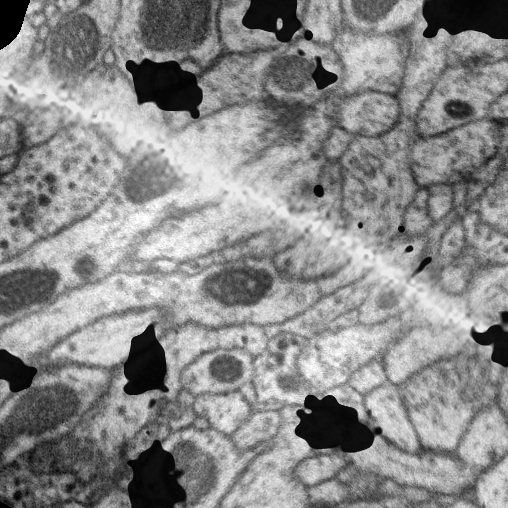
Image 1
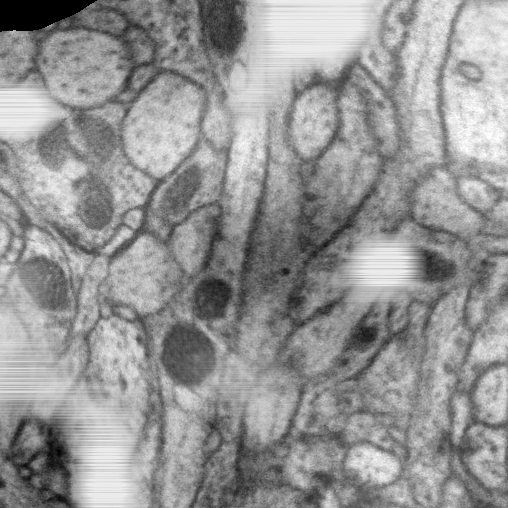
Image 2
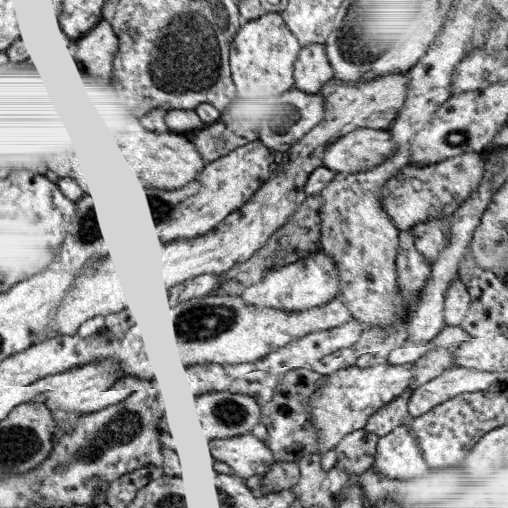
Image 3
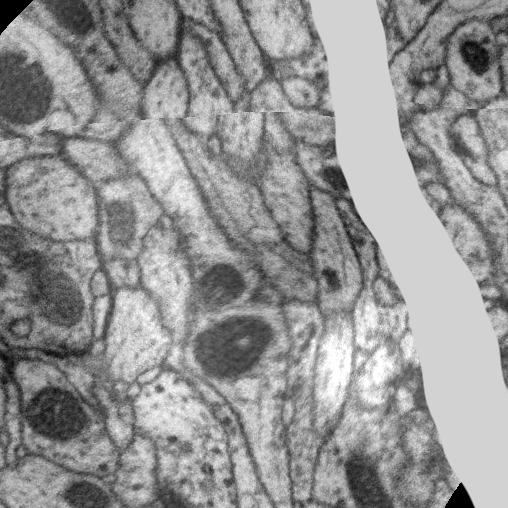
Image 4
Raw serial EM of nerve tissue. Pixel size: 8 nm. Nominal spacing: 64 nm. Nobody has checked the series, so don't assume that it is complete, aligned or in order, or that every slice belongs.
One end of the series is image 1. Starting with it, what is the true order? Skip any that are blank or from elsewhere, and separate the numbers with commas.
1, 3, 4, 2

